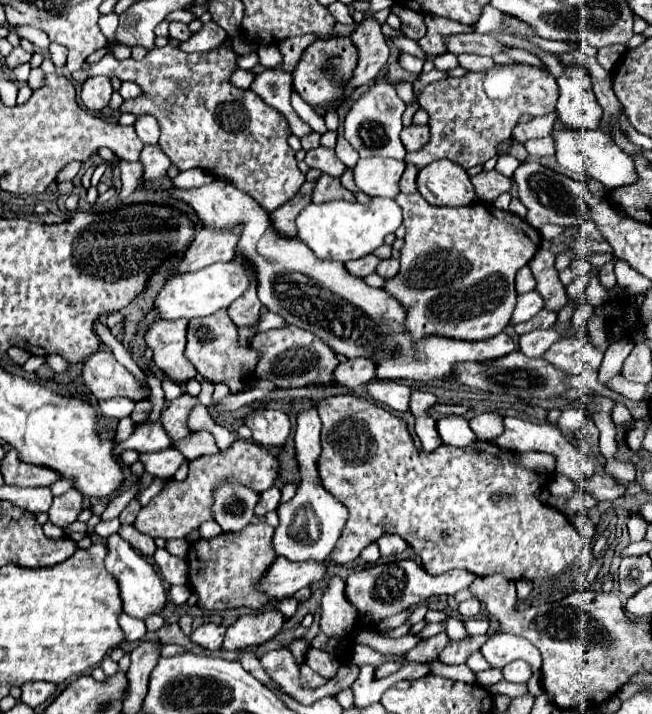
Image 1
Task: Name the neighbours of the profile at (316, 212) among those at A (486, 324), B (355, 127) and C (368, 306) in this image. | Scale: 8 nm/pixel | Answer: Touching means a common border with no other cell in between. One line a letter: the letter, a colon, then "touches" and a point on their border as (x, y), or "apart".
A: touches (400, 208)
B: apart
C: touches (314, 253)

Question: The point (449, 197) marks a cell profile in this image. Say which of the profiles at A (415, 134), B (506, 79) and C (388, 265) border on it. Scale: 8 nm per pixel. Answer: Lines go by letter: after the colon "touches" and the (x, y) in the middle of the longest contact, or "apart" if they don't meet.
A: apart
B: touches (445, 159)
C: apart

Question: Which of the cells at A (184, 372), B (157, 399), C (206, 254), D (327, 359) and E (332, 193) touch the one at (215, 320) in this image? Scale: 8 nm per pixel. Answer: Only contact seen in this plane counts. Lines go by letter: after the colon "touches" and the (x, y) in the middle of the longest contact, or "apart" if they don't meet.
A: touches (184, 349)
B: apart
C: apart
D: touches (257, 360)
E: apart

